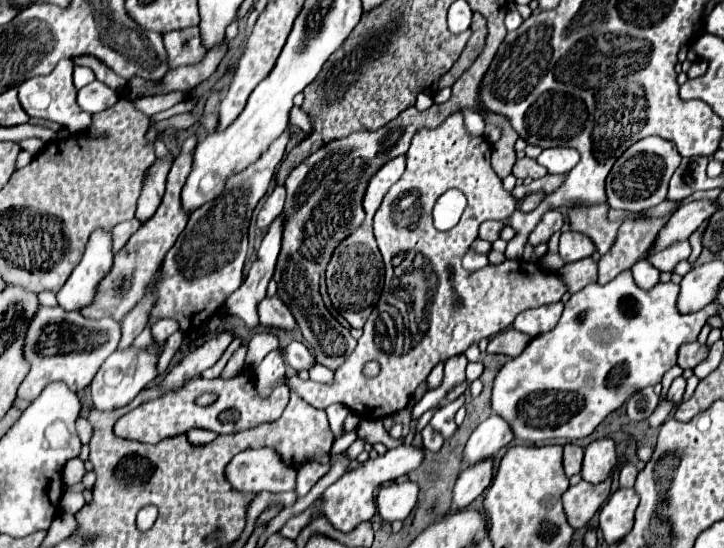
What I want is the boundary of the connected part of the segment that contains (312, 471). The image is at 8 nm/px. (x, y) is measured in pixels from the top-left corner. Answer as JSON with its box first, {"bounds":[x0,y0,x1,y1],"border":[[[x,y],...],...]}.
{"bounds":[296,463,332,497],"border":[[[306,463],[300,471],[298,471],[298,481],[296,481],[296,493],[298,497],[304,497],[320,477],[324,477],[328,471],[330,471],[332,463],[326,463],[326,465],[320,465],[320,463]]]}

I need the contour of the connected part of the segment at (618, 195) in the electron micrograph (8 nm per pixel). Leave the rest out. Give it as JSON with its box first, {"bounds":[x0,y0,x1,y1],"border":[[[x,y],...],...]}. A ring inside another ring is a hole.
{"bounds":[606,137,680,213],"border":[[[646,137],[634,143],[624,155],[614,163],[608,179],[606,179],[606,197],[612,209],[624,209],[632,213],[640,213],[656,207],[666,199],[668,181],[680,165],[680,155],[676,145],[662,137]]]}

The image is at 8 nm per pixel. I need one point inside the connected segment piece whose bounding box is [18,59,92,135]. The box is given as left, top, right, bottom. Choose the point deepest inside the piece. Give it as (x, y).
(53, 97)

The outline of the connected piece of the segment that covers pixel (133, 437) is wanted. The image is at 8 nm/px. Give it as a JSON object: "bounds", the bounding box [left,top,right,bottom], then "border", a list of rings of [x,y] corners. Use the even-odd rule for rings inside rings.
{"bounds":[114,369,290,443],"border":[[[244,369],[232,379],[216,379],[214,383],[204,383],[204,379],[192,379],[184,387],[170,391],[166,395],[160,395],[158,399],[144,401],[134,411],[122,415],[114,425],[114,435],[128,441],[140,441],[140,443],[158,443],[160,439],[184,435],[190,429],[208,429],[218,435],[238,433],[244,429],[252,429],[260,423],[276,421],[282,411],[286,409],[290,397],[287,386],[285,389],[272,391],[268,397],[260,397],[254,387],[254,373]],[[206,391],[214,391],[218,395],[216,403],[210,407],[198,407],[194,405],[194,399]],[[238,411],[238,415],[236,415]]]}

